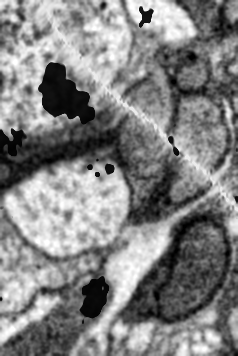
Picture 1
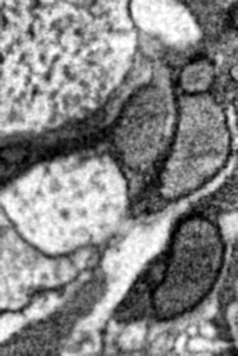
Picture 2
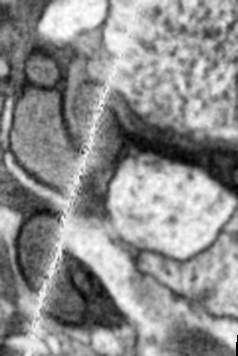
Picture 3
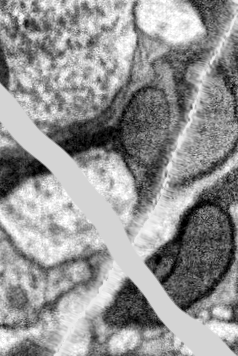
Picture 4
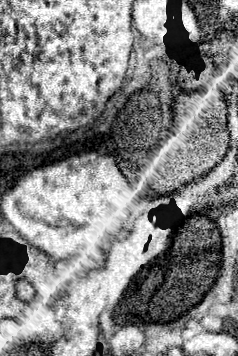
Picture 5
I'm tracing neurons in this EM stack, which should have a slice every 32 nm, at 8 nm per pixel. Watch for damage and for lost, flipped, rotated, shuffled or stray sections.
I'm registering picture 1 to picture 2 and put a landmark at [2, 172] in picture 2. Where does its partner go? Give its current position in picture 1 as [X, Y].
[6, 176]

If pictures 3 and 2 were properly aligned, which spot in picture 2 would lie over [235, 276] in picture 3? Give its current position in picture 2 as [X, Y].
[1, 272]

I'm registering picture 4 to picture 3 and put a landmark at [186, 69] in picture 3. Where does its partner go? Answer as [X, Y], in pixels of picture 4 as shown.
[57, 62]

